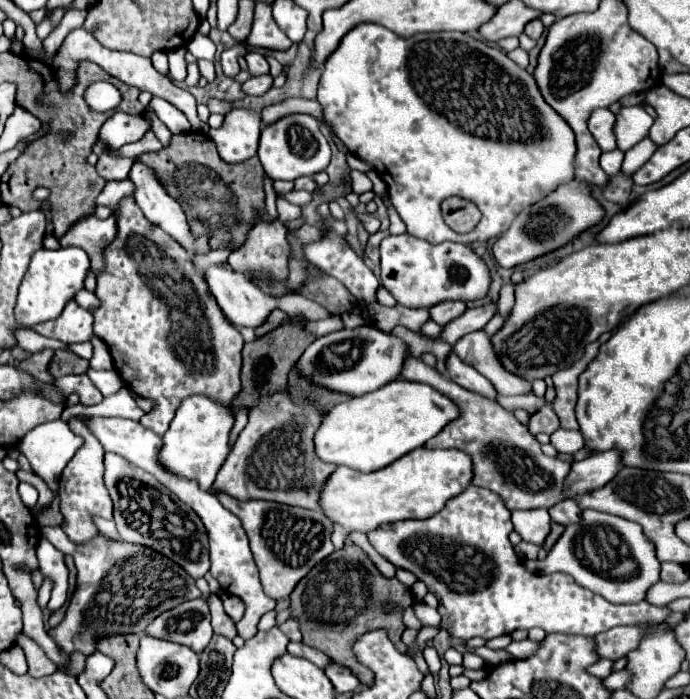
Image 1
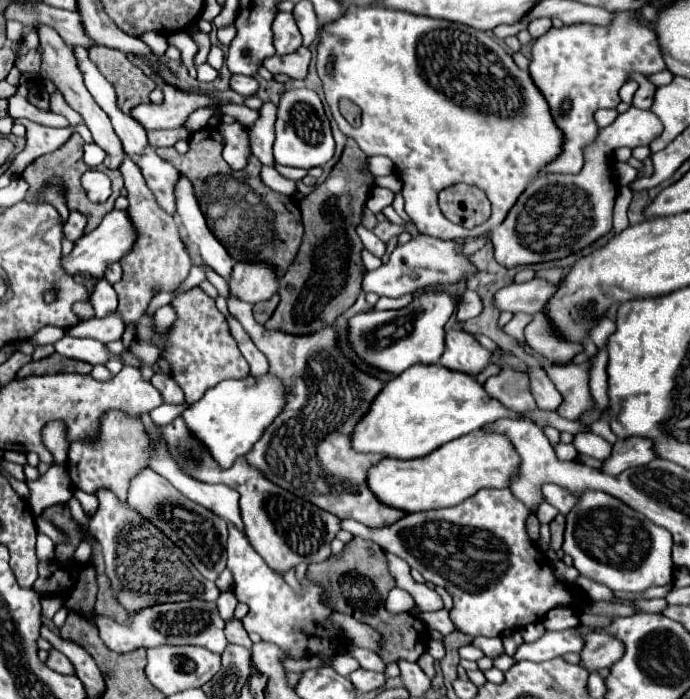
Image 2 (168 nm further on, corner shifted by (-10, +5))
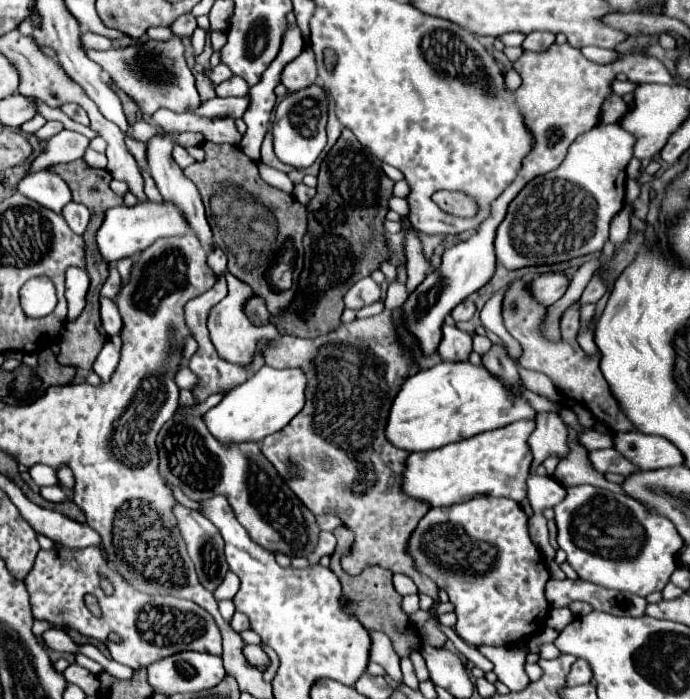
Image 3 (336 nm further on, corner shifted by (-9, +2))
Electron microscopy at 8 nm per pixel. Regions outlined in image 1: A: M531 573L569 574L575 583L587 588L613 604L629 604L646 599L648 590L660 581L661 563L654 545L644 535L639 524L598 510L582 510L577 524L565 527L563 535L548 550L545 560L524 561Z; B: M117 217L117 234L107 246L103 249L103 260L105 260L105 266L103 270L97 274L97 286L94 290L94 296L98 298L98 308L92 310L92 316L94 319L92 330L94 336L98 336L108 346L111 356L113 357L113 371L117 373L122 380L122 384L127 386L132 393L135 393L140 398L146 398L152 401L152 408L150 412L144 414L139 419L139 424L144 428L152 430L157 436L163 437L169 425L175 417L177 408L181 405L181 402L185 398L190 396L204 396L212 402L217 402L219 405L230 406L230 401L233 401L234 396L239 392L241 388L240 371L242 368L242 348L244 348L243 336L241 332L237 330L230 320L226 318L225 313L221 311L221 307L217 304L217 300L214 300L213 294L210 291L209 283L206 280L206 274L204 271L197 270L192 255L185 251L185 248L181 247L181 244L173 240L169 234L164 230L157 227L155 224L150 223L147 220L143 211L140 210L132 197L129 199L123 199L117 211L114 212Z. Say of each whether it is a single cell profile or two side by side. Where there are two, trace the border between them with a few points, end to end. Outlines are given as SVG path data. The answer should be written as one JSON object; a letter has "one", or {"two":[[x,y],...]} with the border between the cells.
{"A":"one","B":"one"}

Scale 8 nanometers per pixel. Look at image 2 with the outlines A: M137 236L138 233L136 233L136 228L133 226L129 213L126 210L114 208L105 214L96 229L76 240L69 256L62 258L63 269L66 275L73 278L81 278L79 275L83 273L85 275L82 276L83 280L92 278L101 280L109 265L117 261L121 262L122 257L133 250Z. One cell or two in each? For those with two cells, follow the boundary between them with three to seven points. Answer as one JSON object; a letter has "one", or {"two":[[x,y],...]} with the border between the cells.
{"A":"one"}

